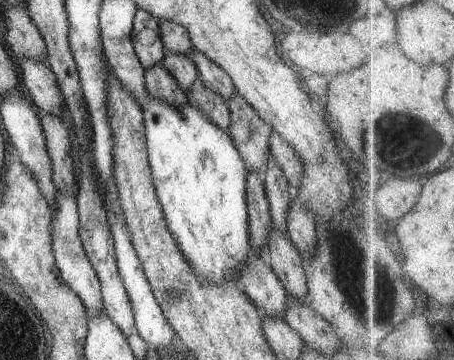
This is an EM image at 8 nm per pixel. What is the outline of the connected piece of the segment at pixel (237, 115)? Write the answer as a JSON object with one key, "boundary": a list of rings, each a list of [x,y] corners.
{"boundary":[[[233,95],[228,103],[230,111],[229,135],[239,151],[247,173],[257,171],[257,175],[265,176],[269,163],[269,139],[272,134],[271,125],[267,125],[259,114],[241,95]]]}

